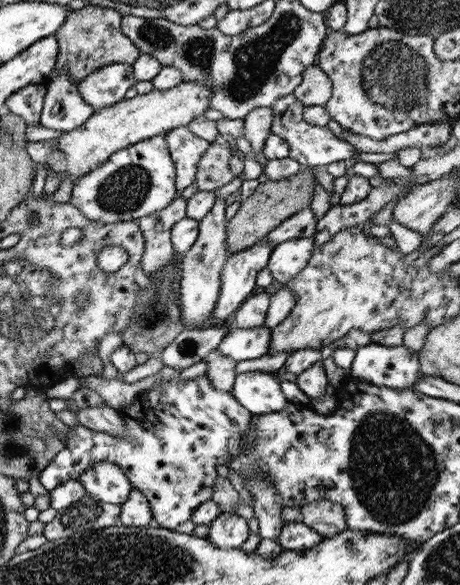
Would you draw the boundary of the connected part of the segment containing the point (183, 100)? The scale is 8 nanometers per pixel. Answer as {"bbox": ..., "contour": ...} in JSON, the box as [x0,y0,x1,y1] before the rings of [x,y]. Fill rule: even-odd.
{"bbox":[27,81,210,183],"contour":[[[188,81],[164,91],[154,89],[146,95],[138,94],[132,99],[95,110],[80,127],[62,134],[60,138],[42,142],[29,141],[27,152],[36,165],[47,163],[48,173],[50,170],[57,171],[60,183],[64,177],[70,177],[74,183],[87,171],[106,161],[115,151],[154,136],[165,135],[171,129],[187,126],[190,121],[202,116],[209,109],[210,96],[210,87]]]}

